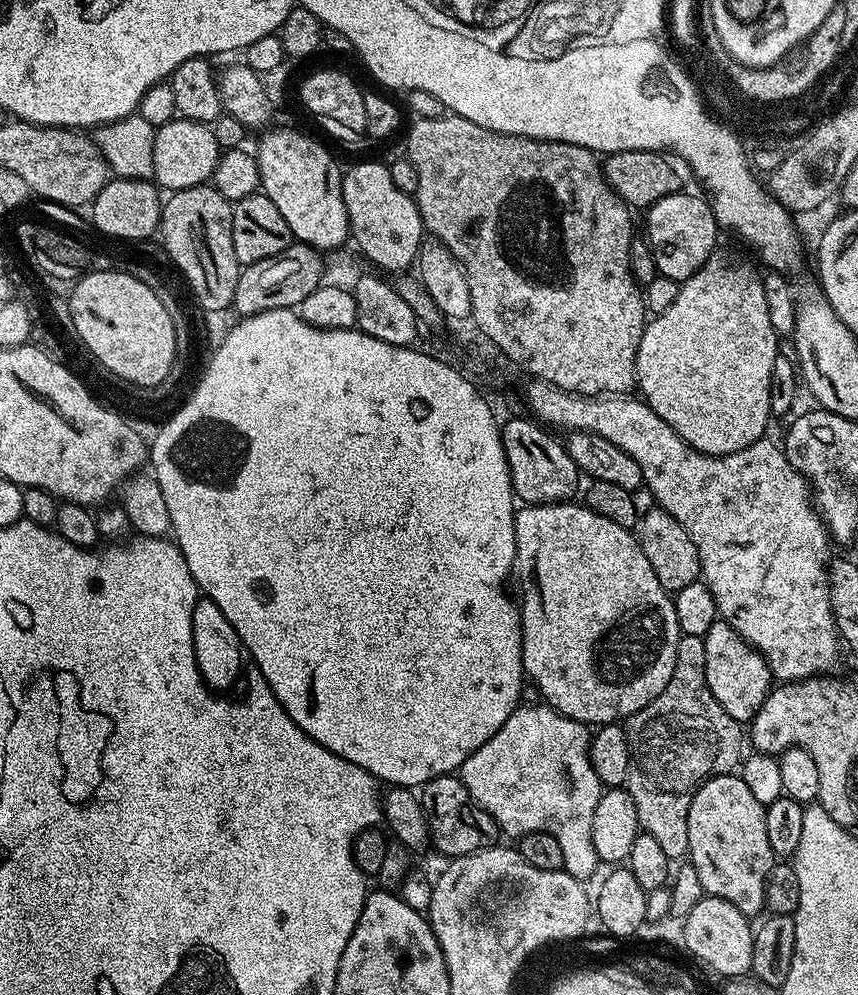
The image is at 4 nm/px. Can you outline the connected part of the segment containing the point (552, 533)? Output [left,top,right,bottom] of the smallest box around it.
[512,502,682,726]

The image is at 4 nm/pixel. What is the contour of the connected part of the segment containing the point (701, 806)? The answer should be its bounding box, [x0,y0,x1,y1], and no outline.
[686,772,774,918]

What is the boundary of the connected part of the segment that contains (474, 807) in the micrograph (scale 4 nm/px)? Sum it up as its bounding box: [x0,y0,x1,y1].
[418,774,501,858]

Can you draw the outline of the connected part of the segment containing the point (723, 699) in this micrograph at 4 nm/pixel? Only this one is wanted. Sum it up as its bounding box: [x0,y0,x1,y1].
[704,618,774,722]

